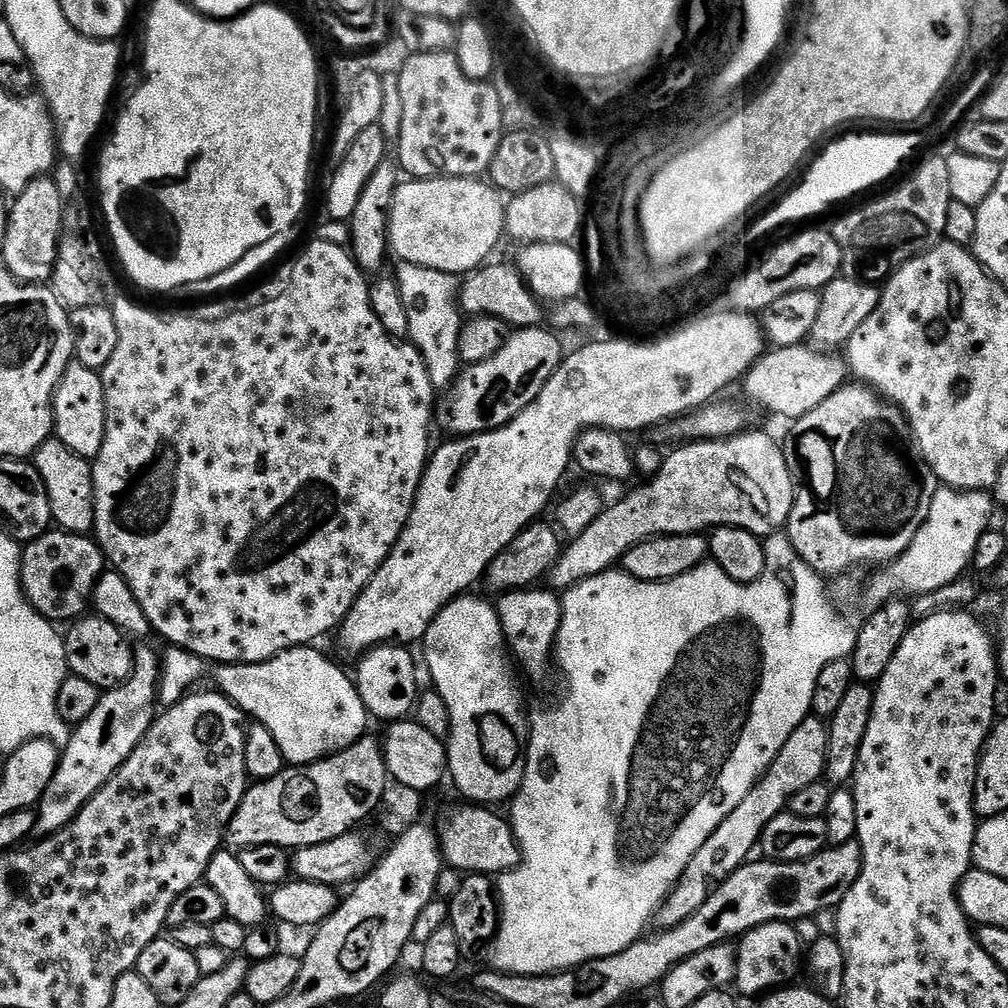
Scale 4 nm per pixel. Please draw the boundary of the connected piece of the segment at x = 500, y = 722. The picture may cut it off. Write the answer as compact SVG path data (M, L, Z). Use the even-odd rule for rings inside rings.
M476 594L457 596L434 617L431 626L426 630L422 647L428 672L436 683L433 684L434 690L442 694L446 706L450 706L450 734L446 741L450 780L452 776L465 801L487 802L497 806L503 800L511 801L524 781L530 716L527 711L524 713L524 696L520 693L519 682L516 681L517 669L506 647L499 611L472 595Z

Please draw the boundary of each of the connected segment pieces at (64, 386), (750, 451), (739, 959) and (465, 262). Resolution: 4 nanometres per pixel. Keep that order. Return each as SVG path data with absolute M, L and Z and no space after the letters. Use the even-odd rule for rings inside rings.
M75 362L68 365L52 399L52 423L55 439L89 462L95 460L106 434L106 390L97 369Z
M745 430L739 436L727 436L724 440L698 440L695 442L684 442L671 453L670 451L665 455L662 466L656 471L655 476L651 477L641 488L633 490L629 496L621 498L617 504L609 503L605 507L604 513L591 524L591 526L582 530L582 534L578 534L571 541L572 544L561 551L558 562L552 567L552 571L548 573L546 580L553 589L567 590L572 588L575 584L581 584L584 580L589 580L595 576L600 576L602 573L609 571L613 566L619 565L623 561L624 556L631 550L635 544L642 543L643 540L649 540L655 536L673 536L674 534L690 534L691 532L707 533L713 528L721 528L722 526L734 526L742 530L750 530L750 534L767 538L773 534L779 533L785 527L790 518L790 510L796 505L796 481L792 479L792 472L788 468L788 463L784 457L783 447L778 443L775 444L770 437L764 432L752 432L753 430Z
M779 920L760 924L739 937L736 950L736 979L734 988L741 997L763 997L765 994L791 985L802 972L801 933L791 923ZM793 928L793 929L792 929ZM737 988L737 989L736 989ZM740 992L741 993L740 993Z
M441 176L434 180L412 178L404 183L397 187L392 208L388 212L388 246L391 255L397 256L397 261L426 266L439 272L471 274L491 257L488 255L499 246L500 236L505 235L506 207L501 193L491 183L462 176Z

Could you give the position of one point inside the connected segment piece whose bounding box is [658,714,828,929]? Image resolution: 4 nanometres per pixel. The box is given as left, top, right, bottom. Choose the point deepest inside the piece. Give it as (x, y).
(802, 760)

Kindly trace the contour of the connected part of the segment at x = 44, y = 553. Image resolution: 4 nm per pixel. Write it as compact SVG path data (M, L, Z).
M50 530L42 538L23 545L20 557L20 584L29 602L53 622L75 621L89 611L101 574L106 570L106 557L91 535Z

